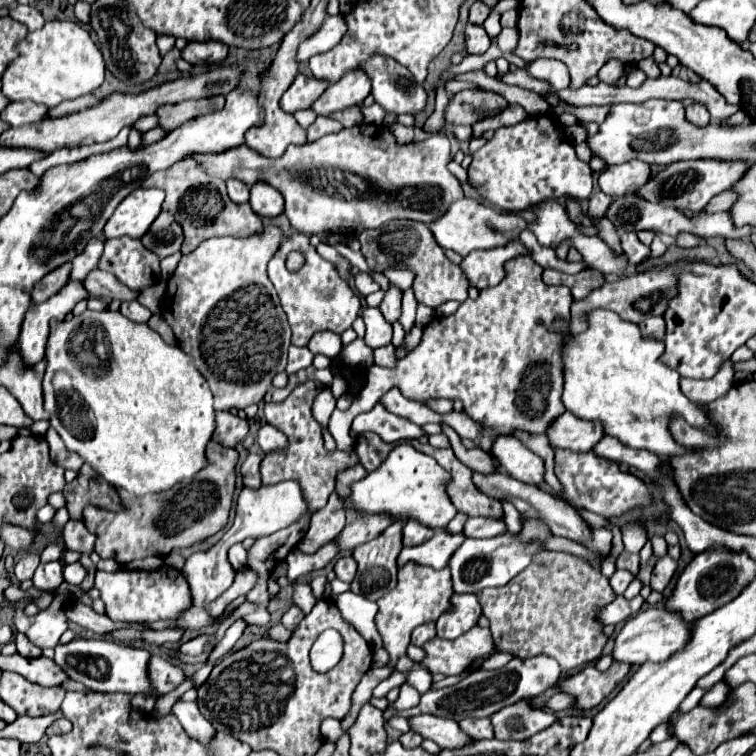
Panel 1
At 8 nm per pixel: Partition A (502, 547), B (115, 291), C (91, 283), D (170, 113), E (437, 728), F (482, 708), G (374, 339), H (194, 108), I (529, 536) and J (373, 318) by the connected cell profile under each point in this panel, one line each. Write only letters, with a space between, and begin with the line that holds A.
A I
B C
D H
E
F
G J

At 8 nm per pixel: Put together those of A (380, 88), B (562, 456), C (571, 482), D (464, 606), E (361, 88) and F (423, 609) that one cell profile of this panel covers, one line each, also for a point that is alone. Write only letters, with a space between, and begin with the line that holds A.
A
B C
D
E
F

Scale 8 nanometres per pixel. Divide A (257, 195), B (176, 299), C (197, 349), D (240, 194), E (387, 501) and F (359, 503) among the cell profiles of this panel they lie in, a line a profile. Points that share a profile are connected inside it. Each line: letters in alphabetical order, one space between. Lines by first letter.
A
B C
D
E F

